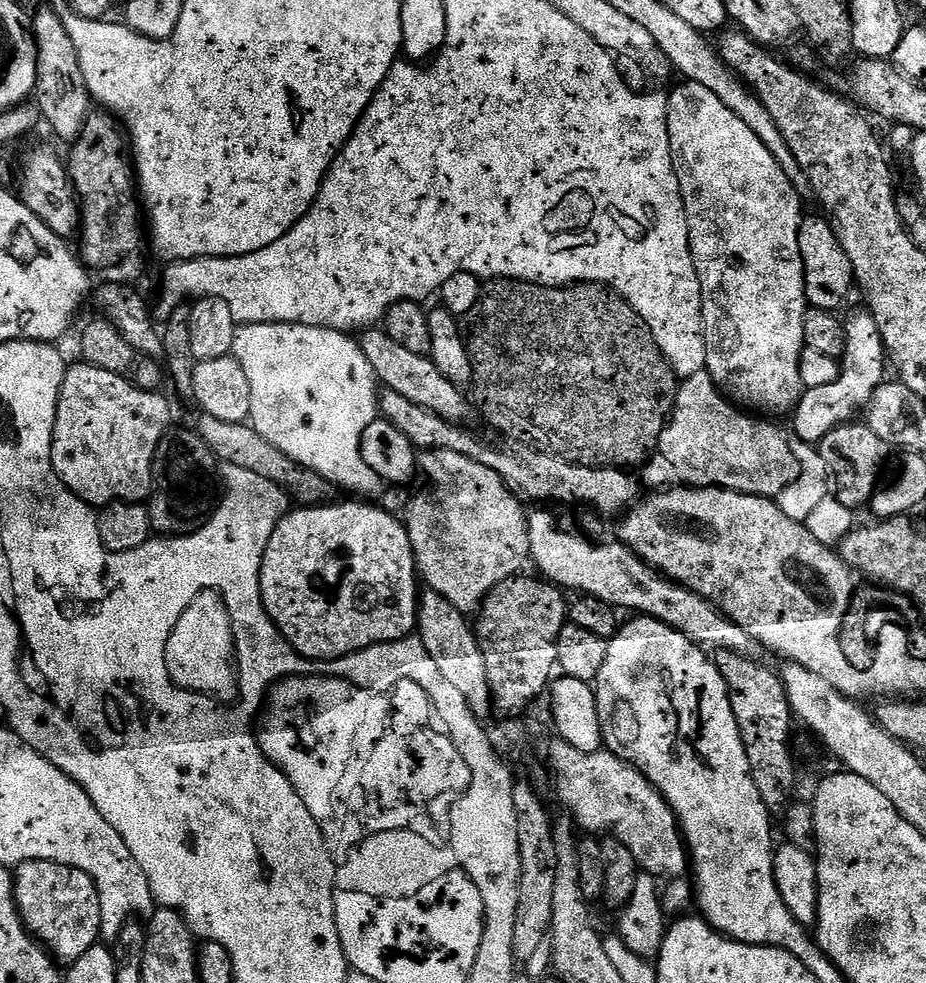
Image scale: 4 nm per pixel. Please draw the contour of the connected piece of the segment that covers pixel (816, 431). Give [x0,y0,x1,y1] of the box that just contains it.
[792,310,886,446]

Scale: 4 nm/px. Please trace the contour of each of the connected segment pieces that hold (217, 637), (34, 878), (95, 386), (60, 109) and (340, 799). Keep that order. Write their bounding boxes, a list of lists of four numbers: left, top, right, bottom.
[[166,592,237,698],[14,860,100,966],[52,362,173,506],[30,8,94,142],[258,674,469,864]]

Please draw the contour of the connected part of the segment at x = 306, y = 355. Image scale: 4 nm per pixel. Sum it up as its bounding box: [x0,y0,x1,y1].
[231,324,386,498]

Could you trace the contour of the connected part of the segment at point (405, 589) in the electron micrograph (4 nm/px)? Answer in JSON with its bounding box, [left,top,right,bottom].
[260,498,418,660]

